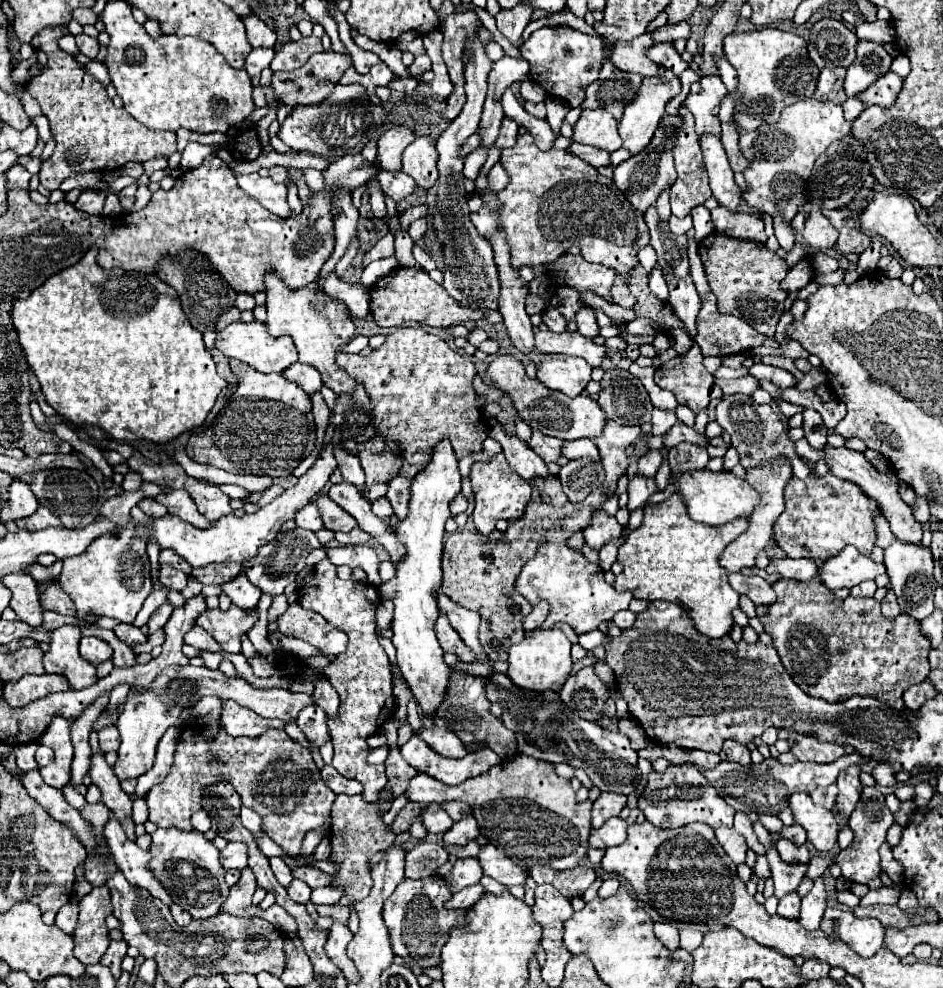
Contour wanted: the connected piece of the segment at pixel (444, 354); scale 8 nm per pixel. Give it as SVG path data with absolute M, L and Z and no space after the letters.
M401 327L393 335L387 337L387 341L375 349L369 357L353 355L339 351L337 353L337 367L341 367L345 373L349 373L359 385L365 387L369 393L371 405L373 405L373 427L375 437L385 437L385 449L393 451L397 457L401 457L403 465L397 477L389 481L387 499L395 509L395 515L403 519L407 515L407 497L409 497L409 485L425 465L429 465L435 445L443 439L449 439L457 459L463 459L471 453L483 451L483 441L489 437L489 421L481 407L477 407L477 393L473 389L473 379L477 375L475 363L469 361L469 357L463 357L455 353L445 339L439 335L427 333L421 327Z

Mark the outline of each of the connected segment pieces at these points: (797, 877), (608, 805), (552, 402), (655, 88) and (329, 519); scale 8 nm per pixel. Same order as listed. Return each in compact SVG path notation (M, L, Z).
M759 821L753 825L753 829L755 829L755 835L759 837L759 841L767 849L765 857L771 861L773 881L775 881L775 897L781 899L783 895L787 895L787 893L791 893L791 891L795 891L799 887L805 871L799 869L799 865L789 865L789 863L781 861L781 857L779 857L779 853L775 849L775 843L773 843L773 839L769 835L769 831Z
M601 793L601 797L593 803L593 827L599 829L609 817L615 817L621 813L621 809L627 805L627 797L619 793Z
M495 355L495 359L487 365L485 375L489 377L491 385L503 389L511 397L517 415L527 421L531 429L539 429L551 437L561 437L563 441L573 441L581 437L593 439L603 431L607 415L597 405L597 401L587 395L577 395L571 399L559 391L545 389L537 379L527 377L523 361L519 361L515 355Z
M665 71L661 77L645 77L635 101L625 107L625 113L619 121L619 135L623 139L623 149L627 149L631 155L637 155L649 145L649 141L651 141L651 137L653 137L653 133L655 133L663 113L665 113L665 105L679 91L681 91L681 81L671 71Z
M329 495L317 497L315 505L317 505L319 513L321 513L325 529L331 529L331 531L351 531L353 527L357 527L357 519L349 517L349 513L345 513L339 505L333 505L333 501L329 501Z

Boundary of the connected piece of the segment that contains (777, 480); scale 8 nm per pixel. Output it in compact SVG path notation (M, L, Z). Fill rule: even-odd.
M775 459L771 463L765 463L765 465L757 465L757 467L747 470L745 481L757 489L757 493L761 495L761 503L759 507L755 507L753 511L749 526L745 533L741 533L733 543L729 543L725 547L725 551L721 553L721 559L719 563L727 569L727 571L741 571L745 567L755 567L755 561L757 561L757 555L759 551L763 551L763 547L771 541L773 537L773 523L777 521L777 517L783 513L783 507L785 507L785 497L783 497L783 491L785 491L785 485L789 481L789 477L793 477L793 469L791 469L791 463L789 459Z

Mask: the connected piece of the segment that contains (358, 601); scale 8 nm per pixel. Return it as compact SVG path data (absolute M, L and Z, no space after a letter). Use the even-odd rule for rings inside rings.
M325 557L321 563L315 565L315 577L309 587L303 587L299 591L299 603L305 609L315 609L321 613L331 625L335 625L339 631L347 633L349 647L345 653L337 655L335 661L325 671L325 677L331 681L331 685L337 689L341 697L341 707L335 719L329 719L329 731L335 745L335 761L333 767L363 785L362 797L365 801L373 802L377 799L377 793L387 785L385 767L383 765L369 765L365 761L369 753L367 737L381 729L383 721L391 719L395 711L395 699L391 691L391 665L387 659L387 653L377 641L375 633L375 609L379 605L379 593L377 587L371 587L369 583L355 583L355 581L341 581L337 577L335 565Z

